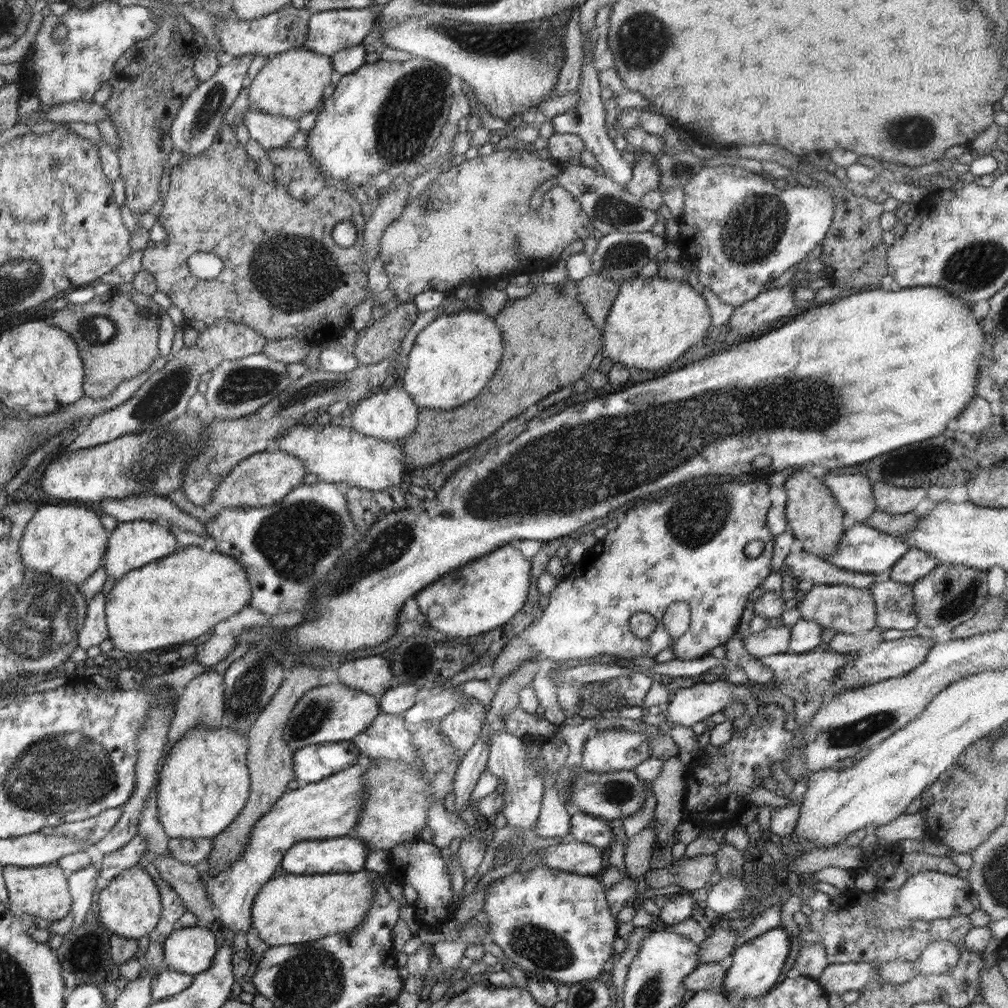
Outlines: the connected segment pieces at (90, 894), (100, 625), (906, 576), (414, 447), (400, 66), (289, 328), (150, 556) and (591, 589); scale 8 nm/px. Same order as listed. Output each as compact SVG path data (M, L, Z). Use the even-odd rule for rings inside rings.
M94 862L71 873L70 892L73 893L73 914L75 916L72 927L78 927L85 921L91 901L97 896L95 887L98 879L99 870Z
M100 591L94 599L88 602L88 615L85 627L81 629L80 642L82 648L87 650L99 646L109 639L108 624L105 614L105 594Z
M908 549L906 554L894 563L890 570L890 578L900 584L913 584L926 576L934 567L940 564L929 552Z
M569 276L562 288L559 284L541 284L529 296L509 299L495 321L502 333L504 352L494 384L490 380L478 396L448 412L420 408L416 430L399 442L406 467L429 467L488 440L504 422L517 418L562 386L578 382L602 350L601 330L577 299L575 280Z
M413 57L411 60L406 59L401 62L384 61L381 59L374 63L366 62L358 68L356 72L342 75L338 84L331 87L331 90L328 92L322 110L320 110L319 115L317 116L318 120L316 120L316 124L314 124L312 129L308 130L305 150L316 159L316 165L318 165L318 169L322 171L321 174L323 174L323 178L328 180L328 182L330 180L341 180L342 182L354 184L354 187L368 188L369 186L372 186L373 178L375 178L378 173L386 172L395 178L426 161L433 154L436 140L440 137L441 129L447 122L450 105L454 101L452 96L453 92L450 89L448 82L450 76L451 74L442 65L420 57Z
M223 125L222 128L220 128L216 138L214 138L214 142L208 146L206 152L202 152L202 154L198 154L198 156L184 158L179 165L171 168L170 186L168 186L168 188L168 194L166 194L166 197L162 201L162 212L160 212L159 217L157 217L157 222L166 229L168 238L164 242L148 242L146 248L143 249L141 265L156 281L157 290L167 294L172 304L183 310L185 326L193 328L200 333L214 326L218 319L227 318L232 322L241 322L253 328L256 332L264 336L264 338L267 338L268 341L296 337L308 340L316 346L332 340L340 341L348 339L351 335L351 310L369 300L373 295L372 291L368 289L367 270L369 266L363 261L363 256L365 256L363 248L365 248L365 244L363 243L364 237L362 237L362 234L364 234L365 231L366 218L364 218L360 212L361 204L356 198L352 198L350 194L342 192L342 190L325 186L318 196L314 196L312 200L308 200L308 202L298 202L298 200L296 200L296 202L294 202L294 198L288 194L286 186L282 186L276 179L265 180L265 177L261 176L258 162L248 157L245 145L242 145L241 142L237 140L237 132L235 126L232 125ZM345 220L352 221L359 228L358 240L352 247L340 247L332 239L331 232L334 226L336 226L338 222ZM195 252L212 253L222 259L223 268L216 279L212 281L199 280L190 273L188 257L192 256Z
M155 520L118 522L117 527L110 535L109 551L106 552L104 566L107 573L116 582L134 569L145 567L158 559L164 559L170 554L176 553L176 548L178 548L178 541L169 525L160 524Z
M708 480L706 484L688 484L688 486L682 486L680 492L674 492L674 494L668 494L660 500L652 500L652 502L642 502L636 503L634 508L628 510L624 517L624 521L614 529L608 531L605 538L596 542L596 544L588 550L586 558L581 560L579 563L573 564L572 571L565 576L556 585L556 588L551 592L546 598L546 606L537 620L528 628L526 628L520 636L516 636L514 640L510 640L506 644L506 648L498 654L498 657L494 659L494 665L492 668L492 676L494 684L500 680L506 678L506 676L512 676L519 666L522 666L528 662L528 660L552 660L558 663L575 663L579 660L588 660L594 656L610 655L616 657L622 657L625 659L634 659L636 657L648 657L655 659L655 657L666 650L666 648L672 648L676 658L680 660L694 660L702 656L711 655L714 648L726 644L730 640L730 636L734 636L737 633L738 625L740 625L740 620L742 620L742 614L745 610L745 606L748 602L748 596L756 590L762 584L762 580L766 576L772 574L773 568L772 555L773 555L773 544L774 535L770 532L767 525L767 514L769 508L772 506L773 496L771 496L772 488L770 488L767 482L736 482L736 480L724 480L724 482L712 482ZM752 540L762 540L764 542L764 549L761 554L752 559L744 553L744 547ZM676 602L686 602L689 605L691 618L688 631L672 642L670 638L670 632L666 630L663 626L663 615L668 606ZM645 612L652 615L658 621L656 630L648 636L648 638L643 638L643 640L636 640L635 635L632 634L630 630L630 617L634 613Z

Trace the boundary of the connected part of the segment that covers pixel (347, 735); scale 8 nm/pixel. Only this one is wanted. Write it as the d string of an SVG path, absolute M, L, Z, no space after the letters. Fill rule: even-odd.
M340 682L320 686L305 692L294 707L283 737L294 752L309 745L353 741L354 736L364 732L380 712L379 699L366 692L348 688Z

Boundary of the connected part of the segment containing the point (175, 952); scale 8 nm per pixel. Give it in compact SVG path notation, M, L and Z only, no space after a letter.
M200 925L179 927L163 942L167 968L191 975L208 971L217 952L212 930Z

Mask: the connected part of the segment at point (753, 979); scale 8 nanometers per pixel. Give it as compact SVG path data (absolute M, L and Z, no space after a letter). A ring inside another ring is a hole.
M782 927L770 929L754 939L737 945L729 958L729 965L720 986L727 998L738 996L738 998L747 999L760 996L760 994L765 995L779 982L778 975L784 966L790 948L790 939L786 934L786 929Z

